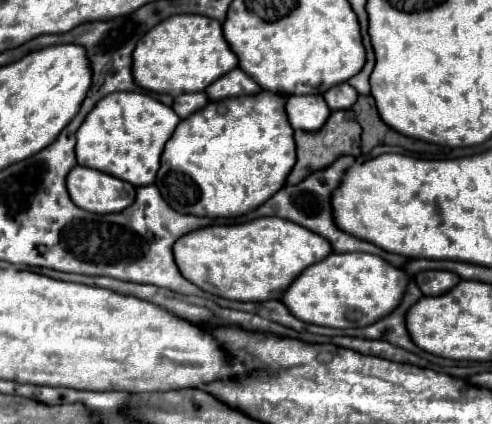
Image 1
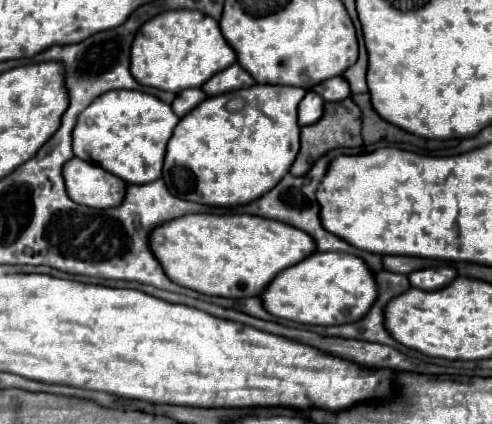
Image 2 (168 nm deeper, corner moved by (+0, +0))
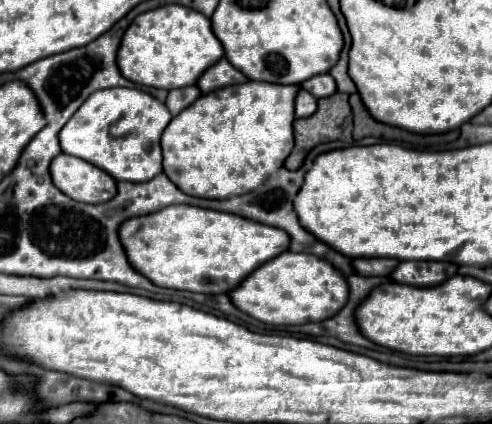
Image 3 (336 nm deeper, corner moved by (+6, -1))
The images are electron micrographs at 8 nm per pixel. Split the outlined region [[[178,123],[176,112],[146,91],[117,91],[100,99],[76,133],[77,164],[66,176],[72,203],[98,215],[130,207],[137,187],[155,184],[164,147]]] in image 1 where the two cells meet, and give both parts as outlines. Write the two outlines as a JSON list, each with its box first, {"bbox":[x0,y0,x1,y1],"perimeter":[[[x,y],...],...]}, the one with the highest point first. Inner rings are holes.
[{"bbox":[77,91,180,188],"perimeter":[[[117,91],[100,99],[77,130],[77,164],[110,174],[134,188],[155,184],[166,142],[180,123],[171,107],[146,91]]]},{"bbox":[66,164,136,215],"perimeter":[[[78,164],[66,176],[66,188],[76,207],[98,215],[122,213],[136,198],[131,183]]]}]

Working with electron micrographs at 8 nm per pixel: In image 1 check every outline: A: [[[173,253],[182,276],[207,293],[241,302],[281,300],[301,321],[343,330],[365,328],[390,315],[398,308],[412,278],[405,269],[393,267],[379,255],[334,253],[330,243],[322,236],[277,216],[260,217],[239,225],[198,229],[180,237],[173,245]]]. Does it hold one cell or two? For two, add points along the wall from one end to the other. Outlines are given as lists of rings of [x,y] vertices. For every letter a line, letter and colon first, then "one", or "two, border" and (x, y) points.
A: two, border (333, 252), (320, 261), (310, 264), (285, 290), (281, 297), (282, 300)

